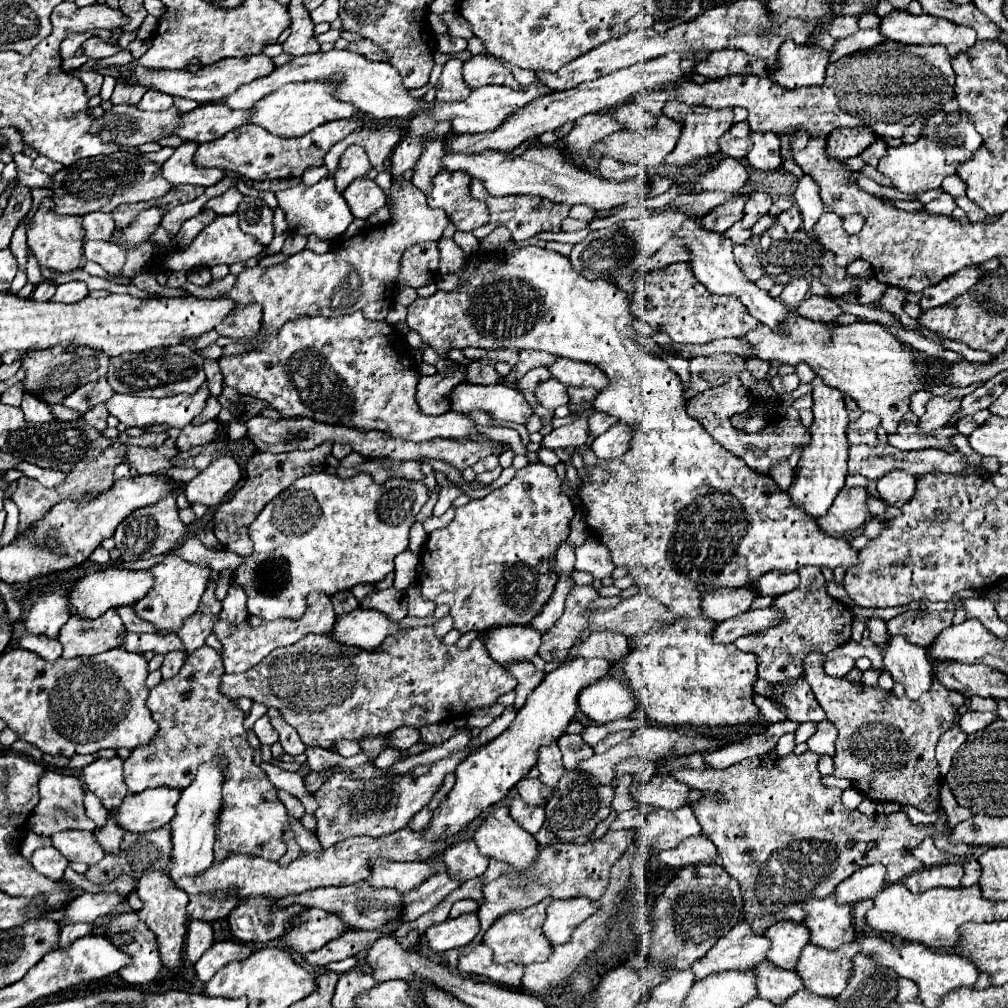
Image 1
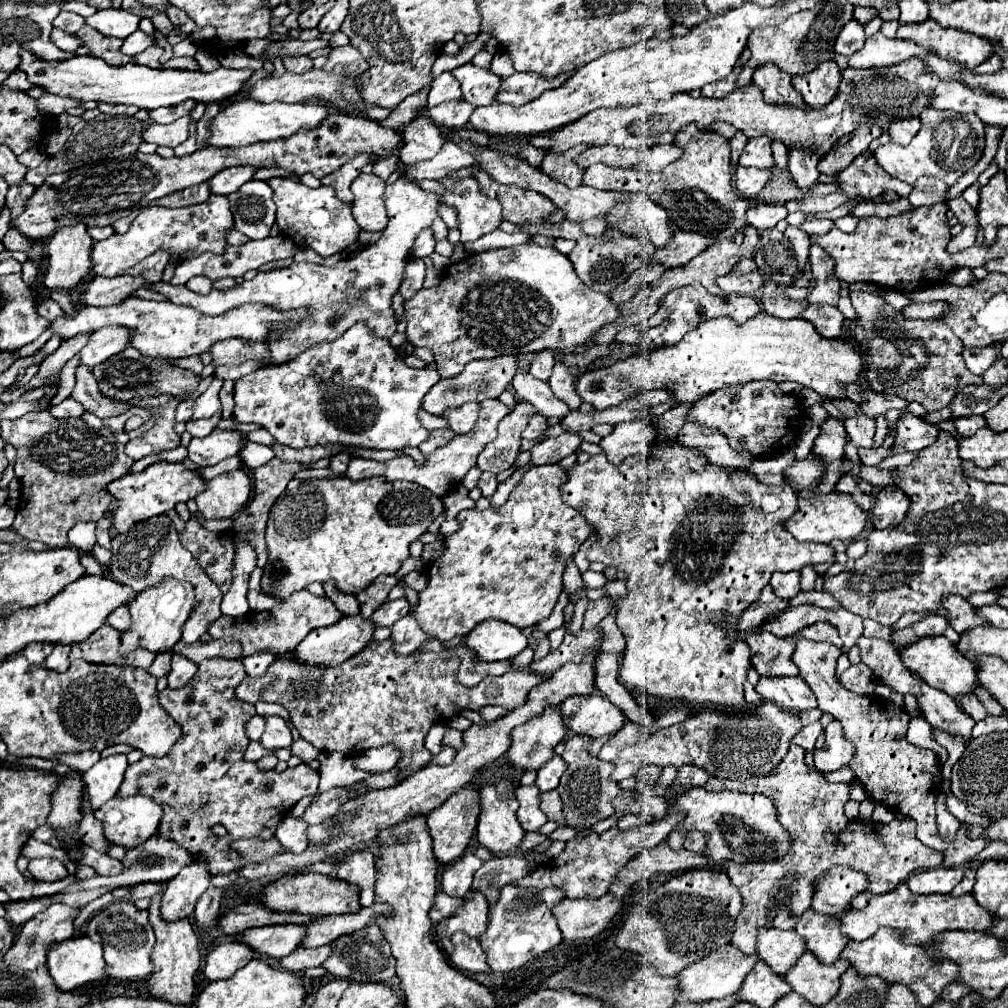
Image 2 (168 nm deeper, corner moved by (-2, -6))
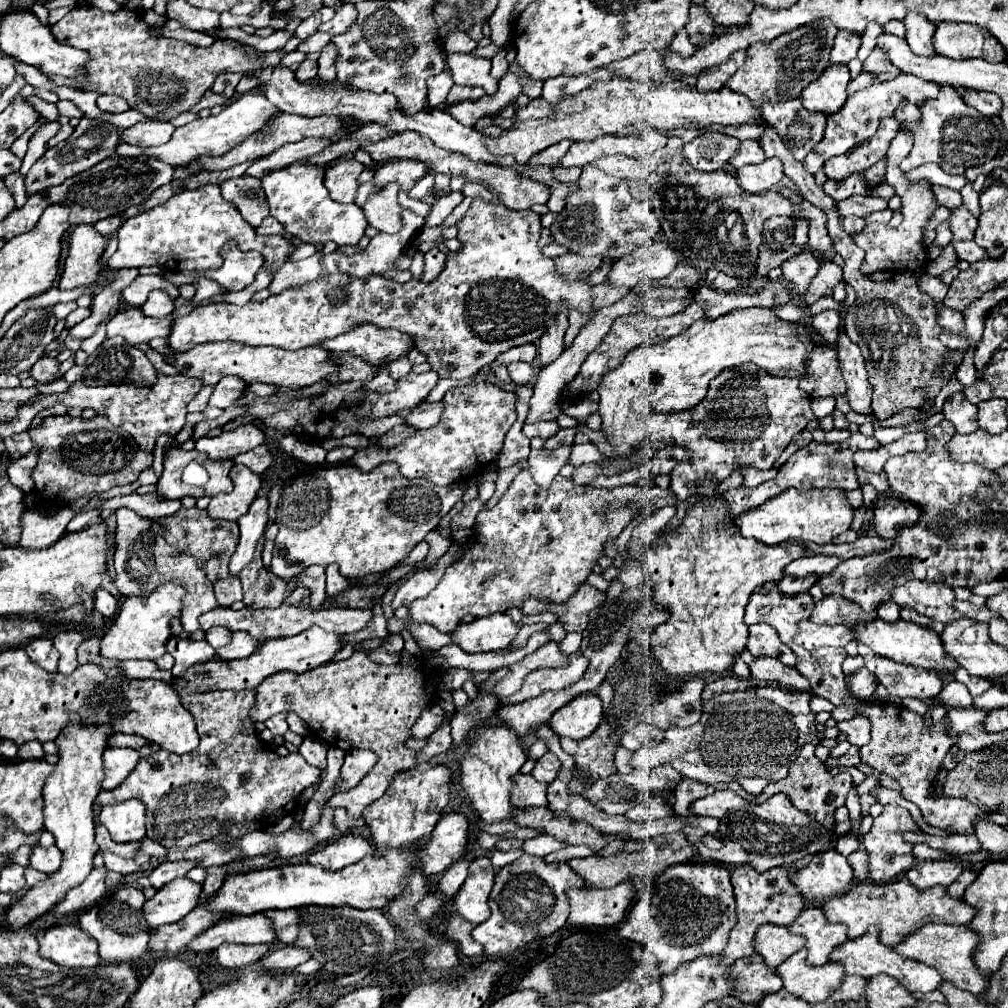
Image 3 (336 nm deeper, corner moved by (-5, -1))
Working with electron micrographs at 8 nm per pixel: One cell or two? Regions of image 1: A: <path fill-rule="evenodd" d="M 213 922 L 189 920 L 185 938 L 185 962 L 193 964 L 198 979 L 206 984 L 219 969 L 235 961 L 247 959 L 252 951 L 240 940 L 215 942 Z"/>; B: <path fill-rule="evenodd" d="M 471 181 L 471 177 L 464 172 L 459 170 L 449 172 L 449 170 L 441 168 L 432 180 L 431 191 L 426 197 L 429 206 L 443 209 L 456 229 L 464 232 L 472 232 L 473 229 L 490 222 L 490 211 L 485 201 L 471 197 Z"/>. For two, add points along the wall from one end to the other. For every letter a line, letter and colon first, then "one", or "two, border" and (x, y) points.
A: two, border (215, 942), (204, 953), (194, 964)
B: one

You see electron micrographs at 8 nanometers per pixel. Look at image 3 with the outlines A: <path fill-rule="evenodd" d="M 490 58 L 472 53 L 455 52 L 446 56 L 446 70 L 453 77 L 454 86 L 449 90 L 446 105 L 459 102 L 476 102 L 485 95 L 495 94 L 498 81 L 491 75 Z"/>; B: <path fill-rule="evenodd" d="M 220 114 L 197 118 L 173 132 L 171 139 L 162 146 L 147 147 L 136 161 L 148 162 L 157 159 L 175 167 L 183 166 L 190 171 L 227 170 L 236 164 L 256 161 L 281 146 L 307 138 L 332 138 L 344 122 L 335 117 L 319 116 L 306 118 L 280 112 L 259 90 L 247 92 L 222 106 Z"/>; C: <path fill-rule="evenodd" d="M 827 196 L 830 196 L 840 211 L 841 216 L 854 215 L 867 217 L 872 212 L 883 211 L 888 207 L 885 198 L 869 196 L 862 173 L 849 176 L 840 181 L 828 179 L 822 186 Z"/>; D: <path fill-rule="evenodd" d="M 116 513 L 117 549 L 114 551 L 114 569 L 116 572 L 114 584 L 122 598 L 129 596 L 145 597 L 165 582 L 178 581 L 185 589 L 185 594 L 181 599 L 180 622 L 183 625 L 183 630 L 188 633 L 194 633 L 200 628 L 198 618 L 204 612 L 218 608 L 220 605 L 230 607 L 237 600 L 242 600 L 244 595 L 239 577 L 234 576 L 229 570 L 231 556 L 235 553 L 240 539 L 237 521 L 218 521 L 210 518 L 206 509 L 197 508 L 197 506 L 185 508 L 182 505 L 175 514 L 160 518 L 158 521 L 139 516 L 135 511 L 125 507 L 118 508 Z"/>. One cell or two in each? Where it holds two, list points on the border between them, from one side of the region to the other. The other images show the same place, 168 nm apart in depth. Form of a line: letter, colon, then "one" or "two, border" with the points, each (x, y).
A: two, border (454, 84), (478, 85), (486, 94)
B: two, border (280, 112), (275, 113), (259, 129), (221, 155), (197, 157), (186, 166)
C: two, border (867, 195), (854, 194), (836, 203)
D: two, border (157, 521), (164, 539), (177, 552), (195, 558), (212, 586), (215, 599), (220, 604)

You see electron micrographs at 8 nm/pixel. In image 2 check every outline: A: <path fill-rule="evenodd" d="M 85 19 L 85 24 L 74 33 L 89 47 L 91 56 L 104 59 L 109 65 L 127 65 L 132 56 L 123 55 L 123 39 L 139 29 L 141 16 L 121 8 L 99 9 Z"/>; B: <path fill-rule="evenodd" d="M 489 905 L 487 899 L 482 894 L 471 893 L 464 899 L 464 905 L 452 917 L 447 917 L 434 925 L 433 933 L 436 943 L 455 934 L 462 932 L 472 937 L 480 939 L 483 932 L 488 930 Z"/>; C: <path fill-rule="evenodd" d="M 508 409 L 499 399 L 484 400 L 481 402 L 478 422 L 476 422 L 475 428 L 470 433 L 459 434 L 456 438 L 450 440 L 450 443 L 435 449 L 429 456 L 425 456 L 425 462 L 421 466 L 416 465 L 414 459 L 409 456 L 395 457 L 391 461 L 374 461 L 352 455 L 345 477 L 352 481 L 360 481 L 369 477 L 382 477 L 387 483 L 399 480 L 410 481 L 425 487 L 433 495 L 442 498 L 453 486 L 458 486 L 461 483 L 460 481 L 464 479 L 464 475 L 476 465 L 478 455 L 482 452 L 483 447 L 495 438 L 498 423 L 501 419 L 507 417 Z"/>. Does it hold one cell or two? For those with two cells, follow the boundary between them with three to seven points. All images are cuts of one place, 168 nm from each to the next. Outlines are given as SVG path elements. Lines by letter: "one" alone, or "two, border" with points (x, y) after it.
A: two, border (85, 24), (103, 34), (122, 39)
B: one
C: one

